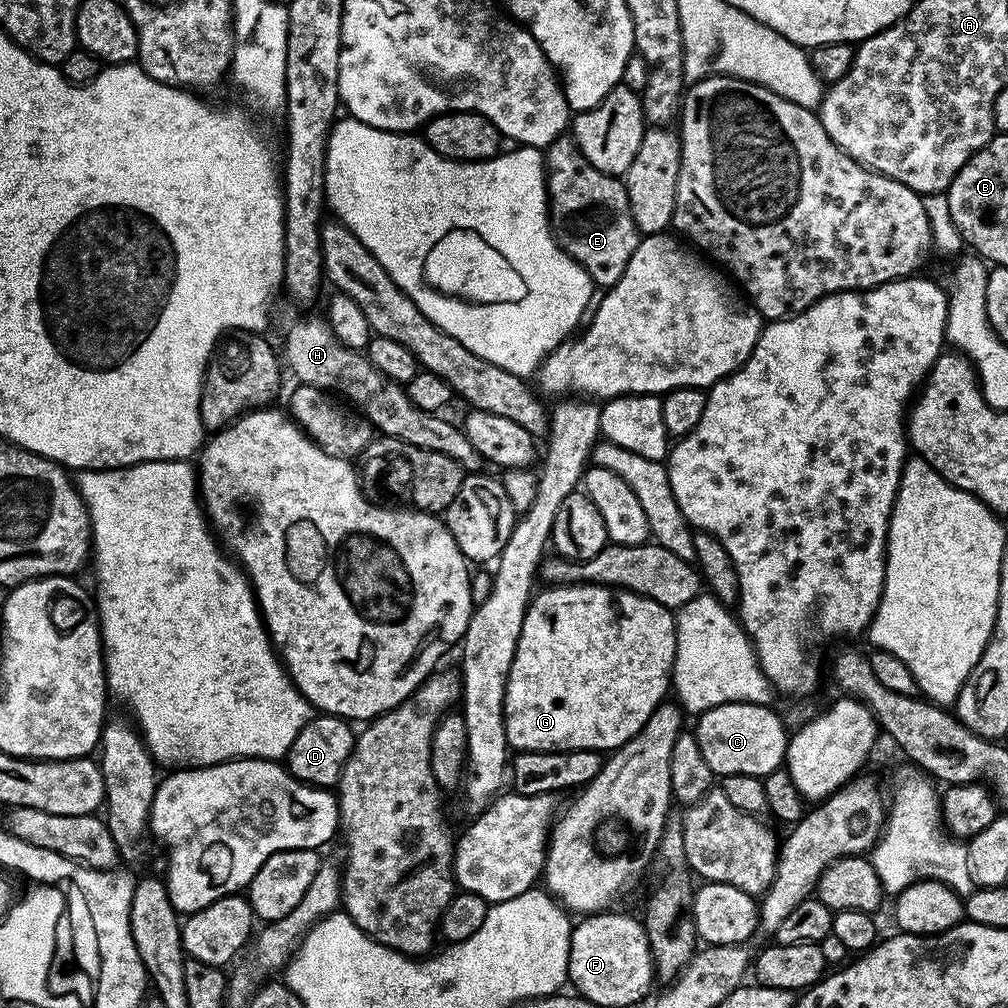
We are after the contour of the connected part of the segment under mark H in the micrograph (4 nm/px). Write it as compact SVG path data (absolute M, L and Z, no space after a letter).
M308 316L305 320L296 320L288 328L288 333L284 336L284 352L282 348L282 360L288 368L297 377L295 378L301 384L313 384L315 388L321 388L324 392L339 394L351 407L355 408L361 416L365 416L377 433L385 437L400 441L401 444L418 446L422 450L430 450L438 454L446 454L446 458L454 458L466 470L476 470L481 467L482 461L480 455L470 446L470 440L466 438L463 427L459 423L451 424L448 420L443 420L443 415L418 410L414 402L410 402L405 385L395 384L386 374L382 374L376 367L369 362L367 355L363 351L347 348L334 338L330 330L327 319L316 316Z

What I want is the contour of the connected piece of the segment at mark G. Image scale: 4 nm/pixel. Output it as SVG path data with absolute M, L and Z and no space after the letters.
M562 584L548 586L545 592L537 591L533 595L524 621L522 634L518 638L518 646L514 654L514 662L510 666L510 674L506 682L506 698L504 699L504 721L506 722L506 738L509 749L516 752L558 752L561 750L615 750L622 747L650 718L650 714L669 695L672 679L672 664L676 661L676 617L667 608L650 598L640 596L637 592L627 592L625 588L613 591L606 584Z

